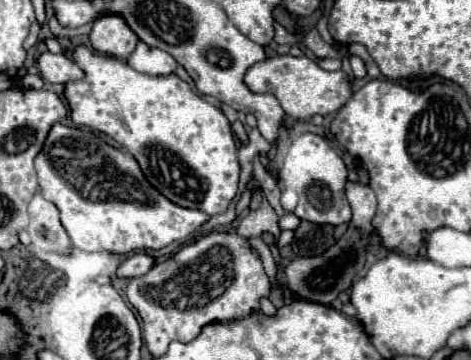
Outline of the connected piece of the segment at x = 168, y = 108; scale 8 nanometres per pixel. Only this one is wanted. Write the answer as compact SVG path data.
M79 44L73 50L73 62L85 72L81 80L67 82L63 90L63 98L67 100L69 116L75 122L75 126L99 130L111 136L115 142L119 142L139 162L147 182L165 198L169 198L173 204L201 210L209 216L227 210L229 202L237 192L239 162L237 162L237 142L231 124L217 106L197 96L189 88L189 84L177 78L175 74L169 76L141 74L123 60L93 52L85 44Z

